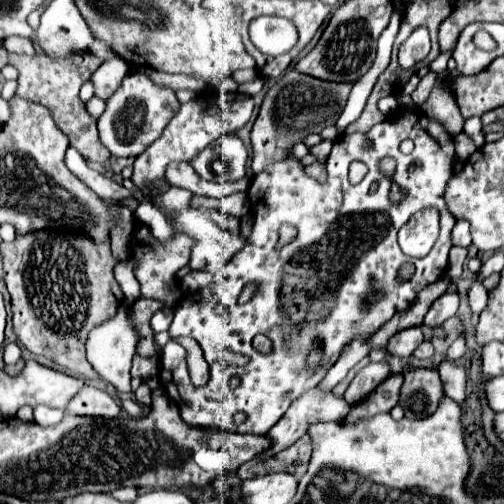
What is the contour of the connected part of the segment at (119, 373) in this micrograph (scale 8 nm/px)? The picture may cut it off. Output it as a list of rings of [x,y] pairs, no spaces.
[[[122,305],[116,311],[116,315],[112,315],[102,325],[98,325],[90,331],[90,337],[88,337],[88,343],[86,343],[88,361],[92,363],[96,373],[104,381],[112,383],[120,393],[130,393],[130,361],[136,353],[138,341],[140,341],[140,335],[136,331],[134,323],[132,323],[132,315],[130,315],[130,309],[126,305]]]

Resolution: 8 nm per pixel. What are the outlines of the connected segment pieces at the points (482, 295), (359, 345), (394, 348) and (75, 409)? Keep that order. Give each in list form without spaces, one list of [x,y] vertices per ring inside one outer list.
[[[474,283],[474,285],[472,285],[472,289],[470,289],[470,293],[468,293],[468,299],[470,299],[472,315],[478,315],[478,313],[486,307],[486,301],[488,301],[488,291],[486,291],[482,285]]]
[[[352,341],[348,345],[348,349],[340,355],[340,359],[332,365],[332,369],[328,369],[328,373],[324,375],[324,379],[320,381],[318,387],[322,387],[324,391],[332,391],[338,381],[342,381],[346,377],[346,373],[362,359],[368,355],[368,341]]]
[[[412,327],[412,329],[404,329],[400,333],[396,333],[390,343],[388,343],[388,353],[394,357],[410,357],[412,351],[420,345],[422,341],[422,331],[420,327]]]
[[[84,385],[84,389],[70,401],[66,411],[72,413],[72,415],[90,415],[90,417],[116,419],[116,417],[120,417],[122,409],[118,407],[118,403],[106,391]]]

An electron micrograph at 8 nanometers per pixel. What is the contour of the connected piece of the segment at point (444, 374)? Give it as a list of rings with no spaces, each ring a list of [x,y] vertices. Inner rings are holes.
[[[444,361],[440,365],[438,373],[444,383],[444,393],[450,399],[454,399],[460,407],[464,407],[464,401],[466,401],[466,371],[464,371],[464,367]]]

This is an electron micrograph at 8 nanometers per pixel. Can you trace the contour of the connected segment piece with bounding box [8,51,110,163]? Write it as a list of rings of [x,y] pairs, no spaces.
[[[40,51],[34,57],[12,53],[8,63],[20,71],[18,91],[16,91],[18,97],[48,107],[56,125],[70,137],[70,145],[78,149],[86,161],[106,163],[110,159],[108,149],[104,149],[104,145],[98,139],[96,119],[88,113],[86,105],[80,99],[80,87],[92,77],[94,69],[100,67],[100,61],[96,61],[96,57],[70,57],[68,61],[56,61]]]

